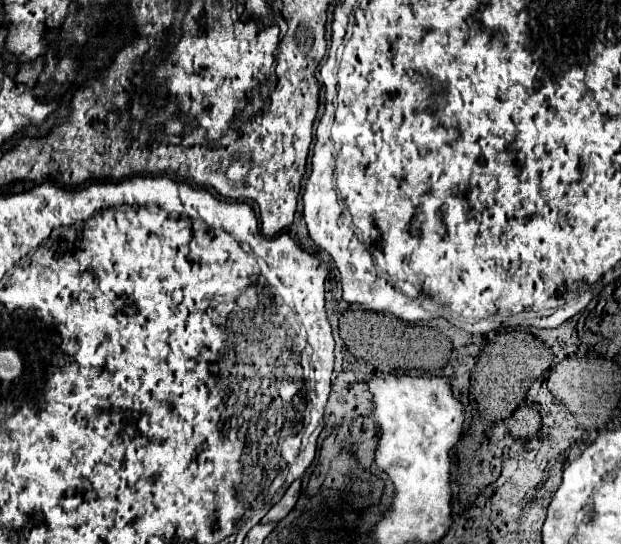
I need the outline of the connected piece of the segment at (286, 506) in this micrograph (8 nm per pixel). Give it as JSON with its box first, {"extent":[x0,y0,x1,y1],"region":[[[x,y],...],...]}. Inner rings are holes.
{"extent":[262,481,300,523],"region":[[[294,481],[294,483],[288,487],[288,491],[284,493],[284,497],[264,515],[262,523],[274,523],[274,521],[284,519],[284,517],[292,511],[292,507],[296,505],[298,495],[300,495],[300,481]]]}

